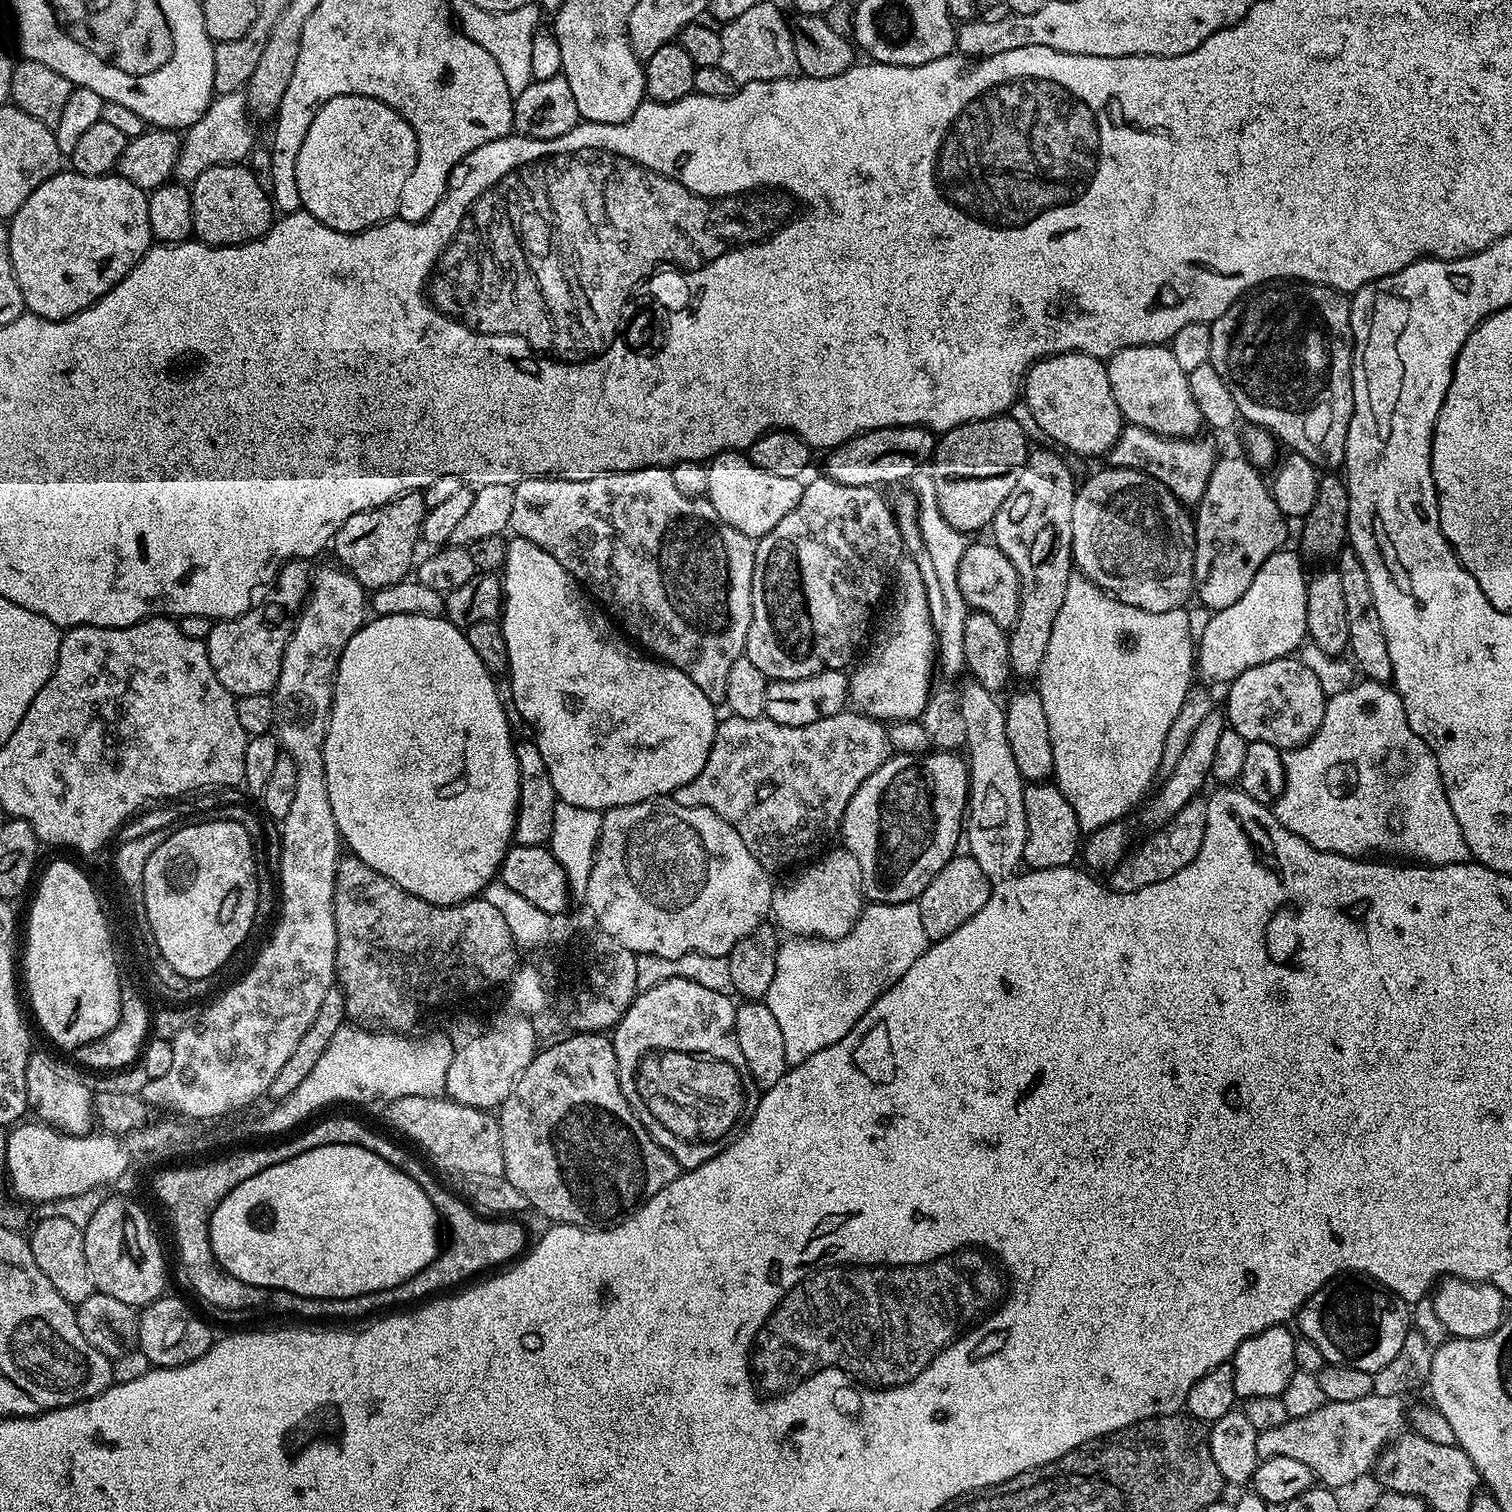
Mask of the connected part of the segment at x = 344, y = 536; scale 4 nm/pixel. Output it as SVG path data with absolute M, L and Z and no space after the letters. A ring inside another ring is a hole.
M418 491L346 518L330 545L330 552L336 555L335 563L346 569L365 590L385 588L405 579L417 559L416 544L421 543L420 527L425 511L423 491Z

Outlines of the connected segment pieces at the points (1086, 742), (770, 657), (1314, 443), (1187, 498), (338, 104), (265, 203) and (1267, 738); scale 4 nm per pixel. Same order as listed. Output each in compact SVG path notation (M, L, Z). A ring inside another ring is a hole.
M1079 574L1072 575L1066 586L1066 598L1062 601L1062 610L1058 610L1058 618L1054 618L1054 630L1050 630L1050 646L1046 646L1046 658L1042 658L1038 691L1042 698L1042 710L1046 710L1046 726L1050 726L1050 746L1054 750L1052 771L1054 783L1058 790L1062 790L1066 802L1074 806L1074 814L1078 818L1081 833L1091 834L1102 826L1123 821L1125 819L1123 816L1132 807L1135 809L1149 795L1153 787L1152 779L1155 778L1156 771L1161 771L1166 734L1170 734L1170 726L1174 726L1174 718L1177 717L1178 710L1182 710L1182 702L1194 684L1194 628L1192 632L1192 624L1188 621L1186 613L1184 608L1151 612L1138 606L1130 606L1109 596L1107 592L1097 588L1091 580Z
M823 474L817 476L817 480L811 481L809 479L805 483L804 493L798 506L794 506L794 510L790 510L790 514L786 514L786 518L782 518L782 522L778 522L778 526L774 526L774 530L770 530L770 534L761 536L759 540L755 541L752 621L750 622L750 630L746 634L744 655L750 658L750 662L754 662L754 666L758 666L758 670L762 670L762 674L768 677L769 681L797 680L798 678L810 678L814 674L822 674L826 670L847 669L849 667L847 664L851 665L857 659L855 656L856 651L860 648L860 643L863 640L865 643L869 639L870 629L874 624L872 611L879 606L883 596L885 599L886 589L894 576L894 569L900 563L904 552L893 507L890 504L888 506L884 501L884 496L880 493L883 491L879 487L842 486L842 482L834 482Z
M1269 282L1250 292L1239 296L1217 320L1212 321L1210 334L1210 362L1218 374L1222 374L1222 382L1230 386L1230 394L1234 394L1237 413L1248 419L1249 425L1265 428L1272 433L1285 449L1302 454L1311 464L1320 470L1336 470L1344 463L1346 454L1346 438L1350 430L1350 418L1354 414L1354 386L1352 385L1352 306L1349 297L1334 288L1321 284L1303 282Z
M1137 424L1121 428L1120 436L1106 454L1106 460L1113 468L1133 468L1145 472L1150 478L1162 482L1170 494L1174 494L1185 506L1196 506L1206 491L1211 471L1218 459L1216 448L1208 440L1159 436Z
M332 96L314 116L298 152L295 181L301 207L331 229L359 234L396 216L403 184L416 165L417 136L392 107L375 96Z
M243 163L219 164L210 166L206 174L198 174L196 180L191 181L190 191L192 193L192 231L195 239L202 244L212 244L216 248L228 248L232 244L249 244L251 240L258 240L265 236L269 228L274 223L274 205L272 197L260 185L260 180L251 172L244 168Z
M1283 656L1262 666L1247 668L1227 685L1227 723L1248 741L1270 742L1270 746L1287 750L1301 748L1322 726L1328 705L1317 675L1299 658Z

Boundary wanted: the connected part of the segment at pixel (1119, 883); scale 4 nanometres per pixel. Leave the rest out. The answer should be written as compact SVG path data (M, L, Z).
M1197 798L1191 800L1171 822L1165 824L1163 828L1153 831L1151 835L1149 835L1152 837L1150 837L1145 844L1140 844L1137 848L1135 845L1135 847L1125 855L1124 859L1112 869L1110 873L1110 887L1116 892L1142 890L1142 886L1154 886L1154 882L1162 882L1162 878L1171 878L1173 874L1178 874L1178 870L1182 870L1182 866L1190 866L1190 862L1194 862L1194 858L1202 846L1202 838L1206 834L1207 809L1208 805L1203 799Z

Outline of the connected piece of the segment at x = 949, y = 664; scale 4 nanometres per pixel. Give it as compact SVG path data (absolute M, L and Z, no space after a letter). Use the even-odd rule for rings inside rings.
M922 470L914 476L910 482L913 488L913 495L918 503L919 526L922 532L922 539L925 542L926 554L930 554L934 565L935 576L943 593L943 603L946 606L946 616L944 624L939 625L936 634L938 645L938 668L942 673L943 679L948 682L956 682L965 675L964 655L962 645L964 631L966 630L966 618L969 614L968 603L962 598L958 590L958 570L962 562L962 554L966 554L970 543L969 537L965 533L956 531L942 517L942 512L938 510L937 495L934 493L934 482L931 473Z

